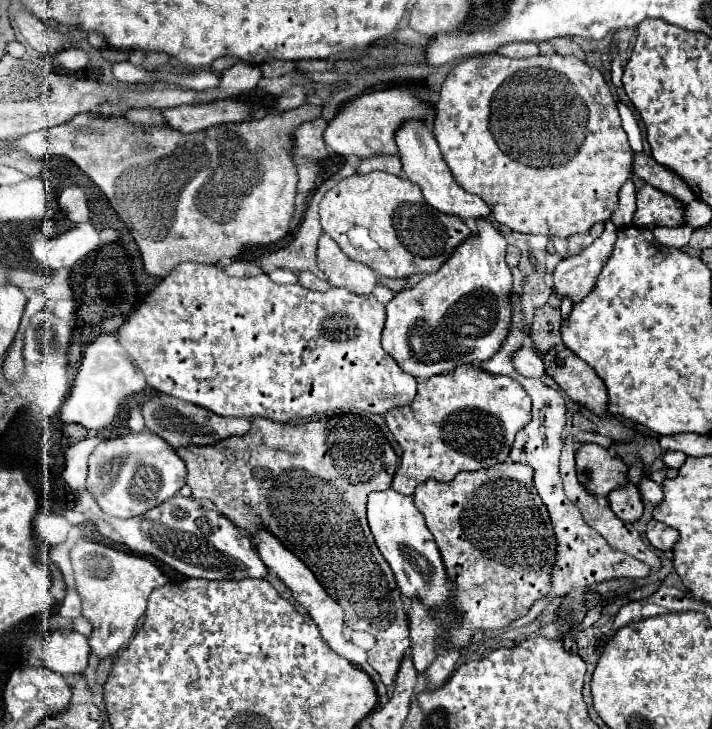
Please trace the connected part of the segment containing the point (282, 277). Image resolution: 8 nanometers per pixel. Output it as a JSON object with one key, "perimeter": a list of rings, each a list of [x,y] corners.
{"perimeter":[[[275,270],[269,274],[269,278],[275,284],[295,284],[297,282],[297,276],[291,270]]]}

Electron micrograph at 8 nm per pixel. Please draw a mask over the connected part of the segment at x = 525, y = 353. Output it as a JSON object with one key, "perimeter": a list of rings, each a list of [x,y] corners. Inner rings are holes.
{"perimeter":[[[523,346],[521,350],[517,350],[513,354],[513,364],[517,368],[519,374],[541,380],[545,376],[545,364],[543,360],[537,356],[537,352],[533,350],[533,346]]]}

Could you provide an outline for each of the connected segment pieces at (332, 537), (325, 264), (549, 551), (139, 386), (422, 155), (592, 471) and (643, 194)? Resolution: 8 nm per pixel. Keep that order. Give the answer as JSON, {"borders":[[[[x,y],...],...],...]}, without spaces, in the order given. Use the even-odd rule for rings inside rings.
{"borders":[[[[335,414],[331,418],[303,424],[277,424],[257,416],[251,420],[251,430],[245,436],[231,436],[229,440],[209,446],[189,444],[185,448],[177,448],[177,454],[187,464],[187,484],[193,498],[211,500],[221,514],[247,532],[259,522],[265,524],[265,528],[283,540],[311,568],[323,588],[343,606],[345,624],[351,630],[373,632],[375,646],[367,652],[369,664],[379,672],[383,684],[391,686],[401,660],[409,654],[411,640],[401,592],[393,580],[389,564],[385,564],[381,552],[377,552],[377,544],[365,516],[367,496],[375,490],[387,490],[391,486],[397,464],[397,454],[381,428],[373,420],[357,414]],[[265,480],[273,484],[263,492],[259,490],[259,484]]],[[[327,234],[321,236],[317,248],[317,264],[325,272],[331,286],[347,288],[353,294],[371,294],[377,286],[377,274],[361,262],[353,262]]],[[[501,462],[485,470],[481,468],[475,472],[461,472],[449,484],[427,480],[415,490],[415,506],[435,536],[449,578],[457,586],[455,606],[459,610],[459,628],[451,630],[453,640],[449,640],[455,648],[469,646],[471,636],[477,630],[485,632],[505,628],[513,620],[525,616],[531,604],[549,592],[551,566],[555,560],[555,540],[549,514],[545,512],[543,502],[531,484],[531,470],[533,468],[527,464]]],[[[117,330],[101,334],[83,352],[83,360],[81,366],[77,368],[73,386],[59,410],[59,420],[63,424],[81,424],[93,432],[105,430],[119,414],[121,402],[131,394],[146,388],[146,380],[143,372],[137,368],[135,360],[117,342]]],[[[419,120],[407,122],[401,130],[397,130],[395,142],[399,148],[401,162],[403,162],[403,172],[405,172],[403,176],[421,188],[427,204],[431,204],[435,210],[439,210],[443,214],[453,214],[461,220],[471,220],[471,218],[477,220],[477,218],[491,216],[491,210],[487,208],[487,204],[481,198],[477,198],[475,194],[469,194],[455,182],[449,166],[445,164],[445,160],[441,156],[437,140],[425,122],[419,122]]],[[[581,444],[575,460],[577,476],[591,494],[607,496],[611,490],[627,484],[627,464],[599,444]]],[[[643,184],[637,192],[637,212],[633,224],[677,228],[685,224],[685,204],[665,192],[659,192],[651,184]]]]}

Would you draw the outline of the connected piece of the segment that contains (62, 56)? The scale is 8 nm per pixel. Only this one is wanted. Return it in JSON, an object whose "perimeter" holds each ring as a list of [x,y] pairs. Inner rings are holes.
{"perimeter":[[[67,48],[57,54],[57,60],[59,60],[61,68],[65,68],[69,72],[77,72],[89,64],[89,54],[79,48]]]}

